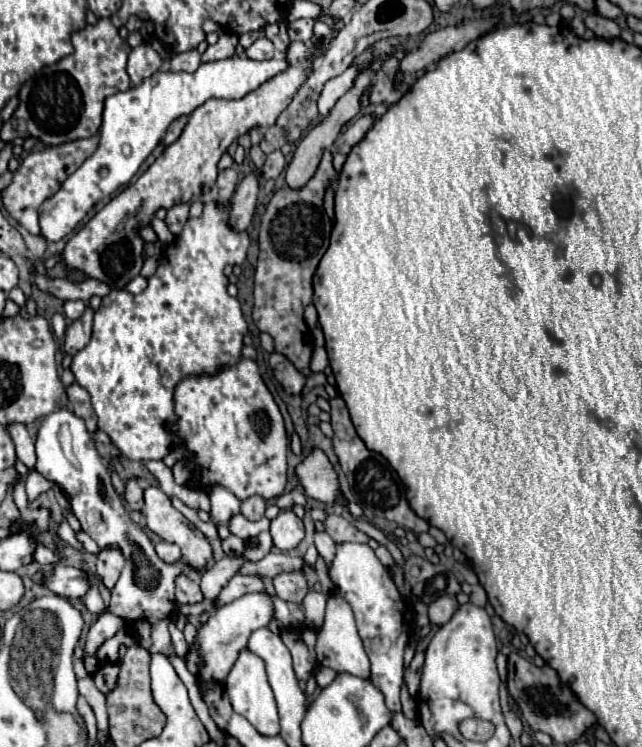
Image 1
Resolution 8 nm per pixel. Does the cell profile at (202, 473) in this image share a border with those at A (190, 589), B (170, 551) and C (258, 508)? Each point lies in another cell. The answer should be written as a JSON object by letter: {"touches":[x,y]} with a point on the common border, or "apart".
{"A":"apart","B":"apart","C":{"touches":[256,495]}}

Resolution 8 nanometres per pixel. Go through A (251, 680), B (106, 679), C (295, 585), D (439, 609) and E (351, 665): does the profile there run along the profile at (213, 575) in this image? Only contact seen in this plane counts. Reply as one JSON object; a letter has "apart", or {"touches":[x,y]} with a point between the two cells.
{"A":"apart","B":"apart","C":"apart","D":"apart","E":"apart"}

